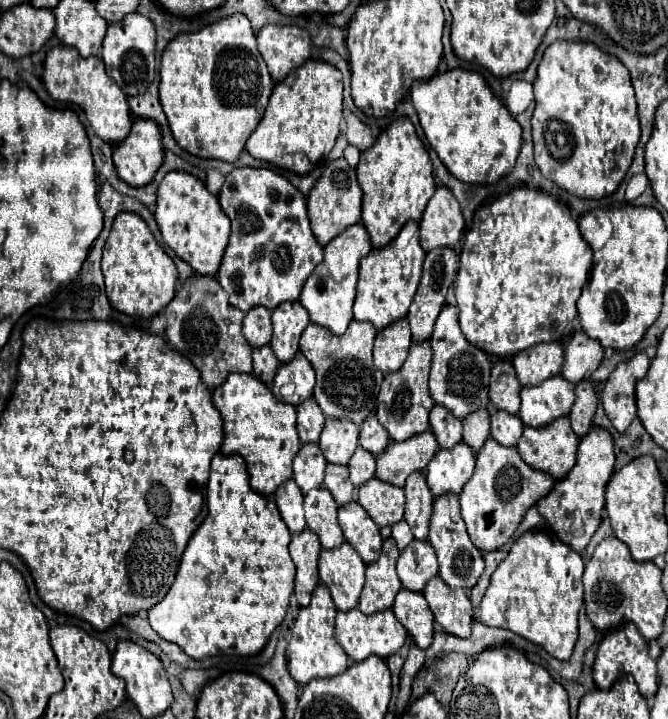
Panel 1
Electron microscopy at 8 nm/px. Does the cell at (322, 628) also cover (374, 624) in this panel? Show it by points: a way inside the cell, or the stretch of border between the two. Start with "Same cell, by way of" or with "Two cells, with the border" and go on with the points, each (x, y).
Two cells, with the border (339, 610), (337, 612), (334, 624), (335, 638), (337, 639), (337, 642), (342, 646), (342, 649), (344, 649), (345, 654), (348, 655), (350, 662)

